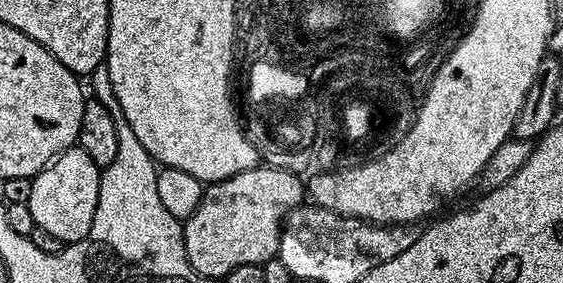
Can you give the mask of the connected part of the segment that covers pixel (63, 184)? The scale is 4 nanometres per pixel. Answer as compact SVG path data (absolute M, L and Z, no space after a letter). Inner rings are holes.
M78 144L61 152L31 179L31 191L27 207L33 212L33 220L38 229L50 232L65 244L79 242L89 236L89 228L93 228L93 216L99 203L99 175L101 168L93 164Z

